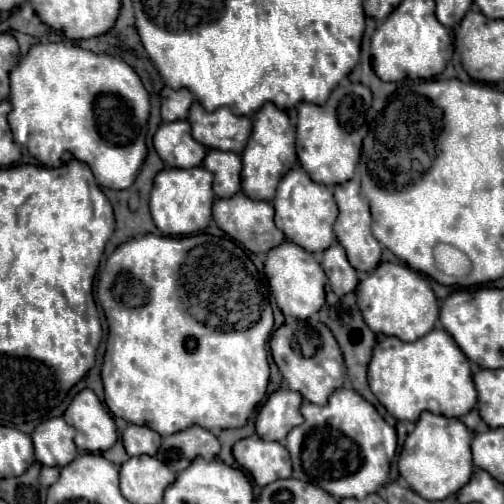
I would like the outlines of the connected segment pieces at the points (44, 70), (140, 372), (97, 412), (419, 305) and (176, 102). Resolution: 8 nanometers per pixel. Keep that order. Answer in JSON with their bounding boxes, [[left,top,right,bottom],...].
[[8,42,150,190],[98,234,274,436],[64,388,118,452],[356,262,438,342],[160,86,194,122]]

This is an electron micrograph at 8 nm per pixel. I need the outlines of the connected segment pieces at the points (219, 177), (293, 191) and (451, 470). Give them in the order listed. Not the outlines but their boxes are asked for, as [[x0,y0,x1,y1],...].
[[204,150,242,198],[272,168,338,252],[398,412,474,500]]

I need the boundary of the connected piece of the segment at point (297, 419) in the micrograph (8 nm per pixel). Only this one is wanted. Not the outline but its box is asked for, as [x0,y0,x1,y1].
[256,388,304,442]

